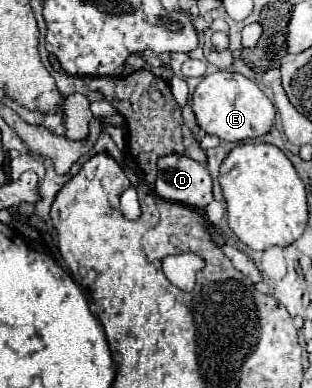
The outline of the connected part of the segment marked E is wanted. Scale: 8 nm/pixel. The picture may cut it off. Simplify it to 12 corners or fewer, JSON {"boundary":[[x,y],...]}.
{"boundary":[[241,73],[207,75],[193,93],[199,127],[249,141],[275,125],[275,107]]}

